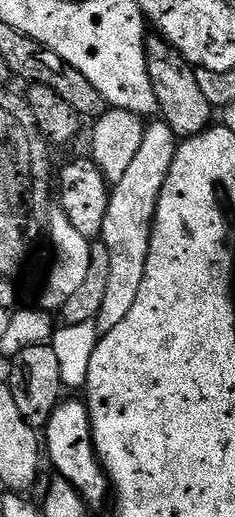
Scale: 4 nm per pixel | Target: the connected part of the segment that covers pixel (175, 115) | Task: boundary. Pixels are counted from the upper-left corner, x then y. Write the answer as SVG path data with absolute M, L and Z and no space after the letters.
M151 33L146 36L146 40L147 72L151 78L153 93L157 97L162 122L167 123L169 129L173 129L173 133L180 140L188 139L207 130L213 123L211 119L213 108L201 93L195 76L196 68L192 67L190 61L162 35Z

